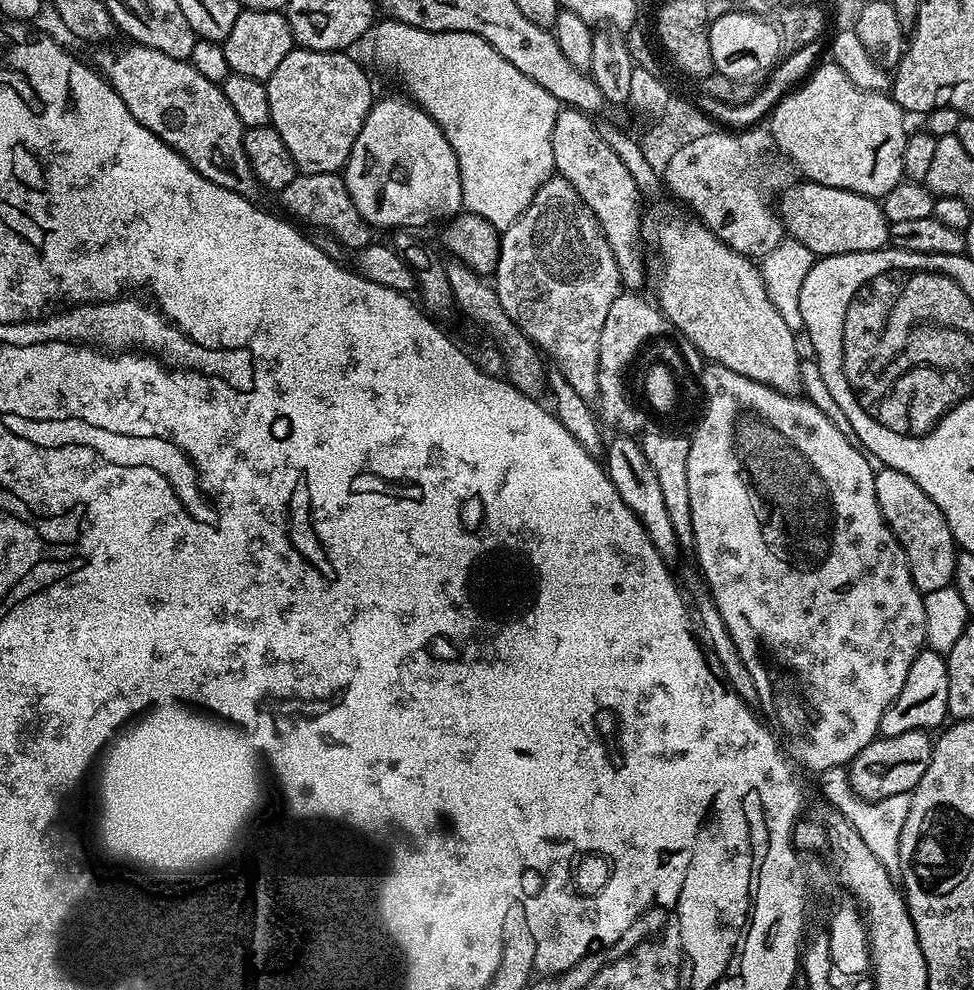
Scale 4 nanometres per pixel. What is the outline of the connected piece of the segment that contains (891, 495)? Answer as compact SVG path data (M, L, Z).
M885 467L876 472L874 495L878 497L882 518L888 523L906 554L910 578L914 578L917 590L923 594L949 587L954 581L958 545L942 510L934 506L934 498L930 498L930 494L926 494L926 490L922 490L922 486L914 482L914 478L902 474L902 470Z

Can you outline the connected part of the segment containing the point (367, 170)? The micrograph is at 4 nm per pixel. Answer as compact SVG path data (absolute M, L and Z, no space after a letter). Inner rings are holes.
M388 96L385 100L377 99L373 103L354 142L348 163L342 169L344 185L358 214L362 214L364 221L376 230L419 230L423 224L432 224L435 220L447 221L464 208L458 158L450 142L434 118L430 118L411 99L400 96Z

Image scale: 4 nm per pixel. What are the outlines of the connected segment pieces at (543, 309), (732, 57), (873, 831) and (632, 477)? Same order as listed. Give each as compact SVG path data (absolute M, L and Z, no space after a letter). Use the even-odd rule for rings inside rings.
M558 174L544 180L534 194L532 201L522 214L508 228L500 232L500 253L494 273L494 287L498 302L506 314L524 331L549 361L574 386L579 397L589 402L599 401L598 394L598 338L602 338L602 326L606 313L614 298L620 295L620 271L606 242L598 218L582 202L578 190Z
M743 10L719 13L708 25L708 40L713 69L728 80L748 80L759 72L767 73L782 56L777 25L771 19Z
M847 767L827 768L825 772L819 773L818 779L820 779L820 792L828 799L825 801L845 816L849 826L860 835L862 842L866 842L868 849L874 853L874 858L882 862L882 866L886 868L889 875L893 878L899 877L898 850L902 838L902 826L906 826L906 814L910 814L911 795L903 792L890 794L890 798L881 800L863 800L850 786Z
M616 434L613 437L612 441L607 441L606 451L602 456L602 463L608 469L610 482L614 482L614 490L618 490L622 502L626 502L638 522L642 522L650 542L654 542L654 550L658 550L665 562L673 562L672 560L682 555L682 549L674 534L674 525L670 523L656 471L651 468L646 454L642 454L642 446L635 435Z

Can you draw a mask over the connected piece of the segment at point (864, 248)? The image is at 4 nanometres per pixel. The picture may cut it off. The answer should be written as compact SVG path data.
M799 183L785 190L778 203L778 215L784 221L785 233L791 239L802 242L813 257L873 252L889 247L889 220L884 216L879 199L854 194L850 190L838 190L834 186Z

